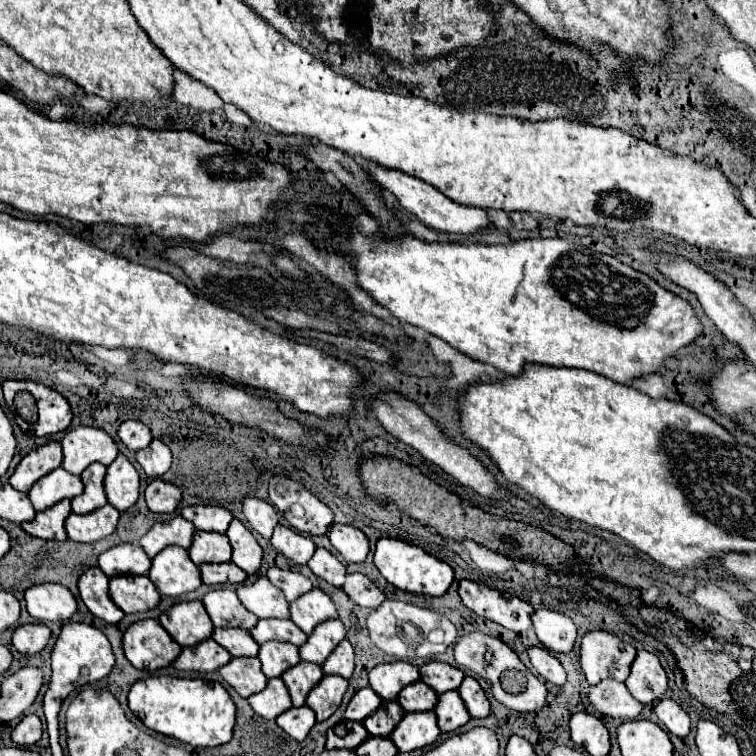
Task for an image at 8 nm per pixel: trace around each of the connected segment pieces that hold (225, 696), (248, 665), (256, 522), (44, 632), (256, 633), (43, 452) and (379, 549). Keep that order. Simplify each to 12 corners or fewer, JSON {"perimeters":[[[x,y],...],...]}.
{"perimeters":[[[147,677],[129,709],[193,747],[231,739],[235,703],[221,683]],[[233,657],[219,673],[245,699],[267,685],[257,657]],[[257,497],[243,501],[243,515],[265,539],[279,521],[275,507]],[[43,623],[19,625],[13,645],[35,655],[47,645],[51,631]],[[259,619],[259,645],[277,639],[299,647],[307,635],[291,619]],[[61,443],[27,453],[9,483],[27,493],[37,479],[61,465]],[[383,537],[375,567],[397,589],[445,595],[453,569]]]}

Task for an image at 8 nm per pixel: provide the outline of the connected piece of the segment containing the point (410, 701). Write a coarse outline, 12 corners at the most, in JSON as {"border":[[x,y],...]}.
{"border":[[423,681],[403,687],[397,701],[405,711],[431,711],[437,693]]}

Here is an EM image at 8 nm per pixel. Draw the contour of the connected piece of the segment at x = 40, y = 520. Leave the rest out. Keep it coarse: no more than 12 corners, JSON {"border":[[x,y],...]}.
{"border":[[69,501],[39,511],[21,527],[41,539],[67,539]]}

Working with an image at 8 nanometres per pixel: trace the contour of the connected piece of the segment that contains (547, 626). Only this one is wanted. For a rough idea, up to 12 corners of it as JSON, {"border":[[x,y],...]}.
{"border":[[555,611],[531,615],[537,639],[553,653],[575,645],[575,623]]}

